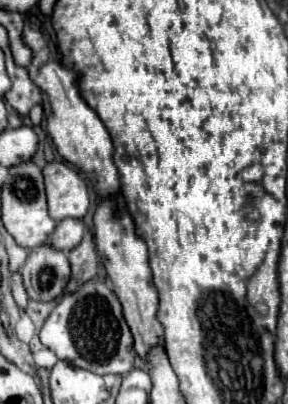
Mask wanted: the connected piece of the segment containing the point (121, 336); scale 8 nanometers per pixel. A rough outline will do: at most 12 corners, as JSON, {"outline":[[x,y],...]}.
{"outline":[[103,281],[53,309],[41,343],[97,375],[133,369],[133,337]]}

